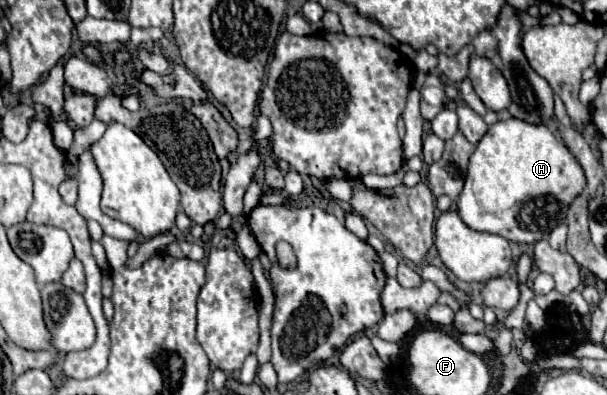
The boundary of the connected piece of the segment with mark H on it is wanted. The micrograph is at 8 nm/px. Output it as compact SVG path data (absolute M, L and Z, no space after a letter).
M506 119L494 123L476 145L476 151L470 157L462 195L458 199L458 213L470 229L494 233L516 243L536 243L550 235L550 231L558 225L558 217L560 223L564 221L572 199L576 199L578 193L584 193L584 189L584 169L550 127L544 127L542 123L524 123L522 119Z

